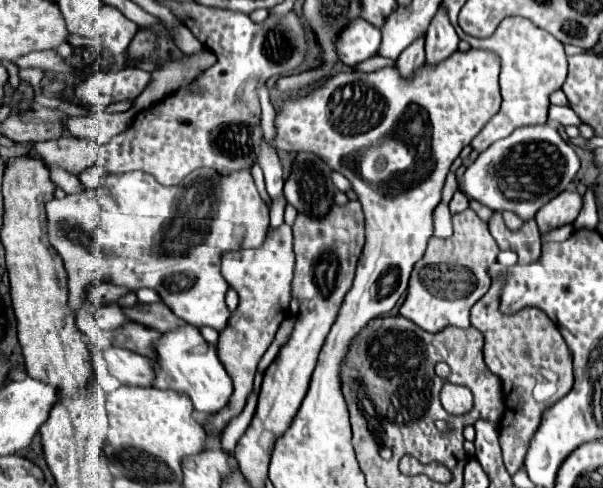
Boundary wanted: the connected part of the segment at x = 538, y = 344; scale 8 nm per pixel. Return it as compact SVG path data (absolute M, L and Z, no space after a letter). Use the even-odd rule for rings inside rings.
M494 280L490 290L474 304L470 320L484 334L484 358L488 368L500 376L504 388L506 410L498 424L498 432L518 432L518 470L524 464L528 444L538 430L544 408L566 396L574 384L572 356L560 336L556 324L536 308L522 308L516 314L506 316L500 312L500 288L502 280ZM528 352L528 356L522 356Z

